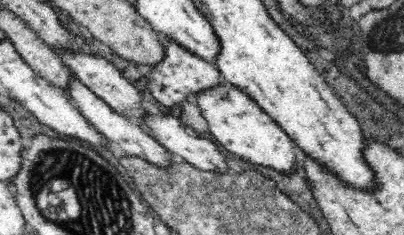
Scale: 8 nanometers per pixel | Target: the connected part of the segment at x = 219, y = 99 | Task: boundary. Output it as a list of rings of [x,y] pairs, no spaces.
[[[224,81],[213,88],[199,91],[194,98],[214,139],[235,157],[240,157],[250,165],[260,164],[274,168],[285,175],[296,171],[296,143],[246,92]]]

